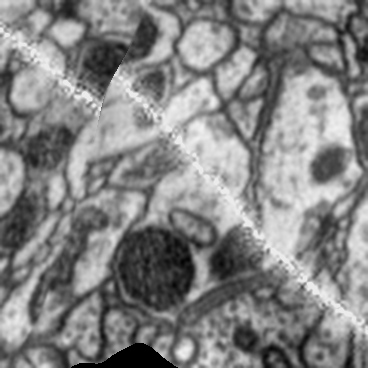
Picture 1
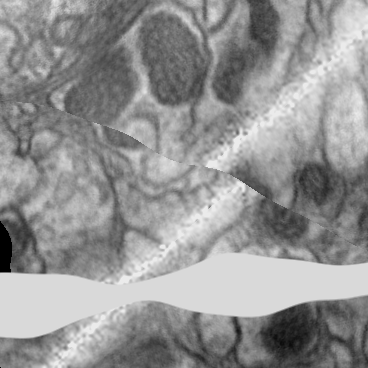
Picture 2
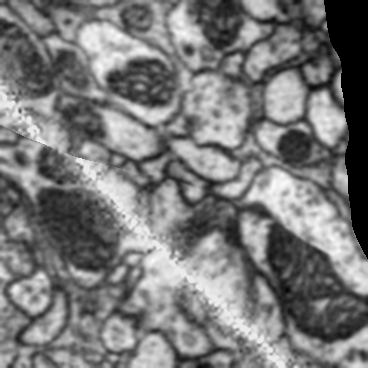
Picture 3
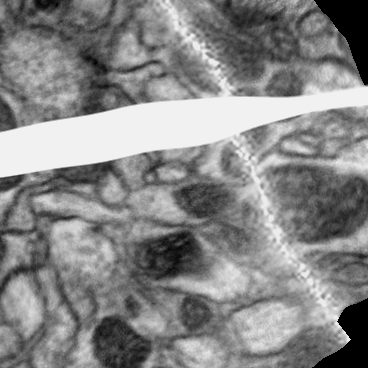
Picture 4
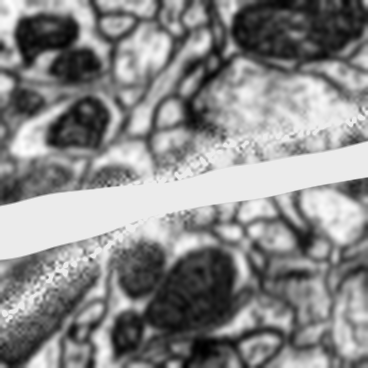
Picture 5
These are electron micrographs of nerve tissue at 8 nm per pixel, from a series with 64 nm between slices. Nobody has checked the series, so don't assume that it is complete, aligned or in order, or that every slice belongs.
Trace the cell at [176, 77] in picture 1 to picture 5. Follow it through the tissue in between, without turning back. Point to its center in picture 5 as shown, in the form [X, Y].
[130, 97]

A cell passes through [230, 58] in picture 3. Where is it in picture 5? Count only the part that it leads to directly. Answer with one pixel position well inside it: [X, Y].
[115, 28]

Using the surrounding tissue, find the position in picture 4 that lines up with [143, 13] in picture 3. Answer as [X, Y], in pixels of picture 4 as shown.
[187, 320]

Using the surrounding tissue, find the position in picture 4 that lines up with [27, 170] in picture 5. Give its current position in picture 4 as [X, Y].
[258, 266]

